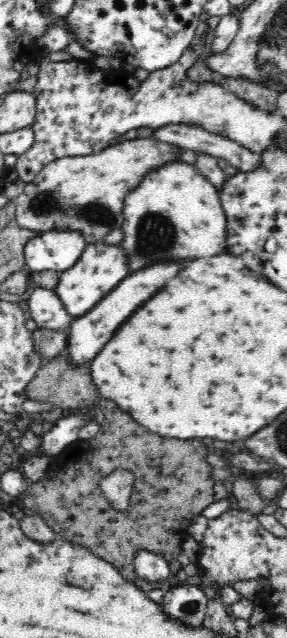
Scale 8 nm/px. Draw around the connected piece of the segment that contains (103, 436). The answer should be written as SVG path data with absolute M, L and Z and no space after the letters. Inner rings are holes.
M100 398L98 406L104 413L104 422L100 425L98 434L89 442L72 442L60 454L53 456L50 470L47 470L39 481L31 482L26 494L22 494L22 498L26 496L23 500L24 506L40 515L59 537L112 563L127 581L136 581L137 572L133 565L136 550L148 550L163 555L170 564L171 573L176 575L181 568L178 556L182 551L184 538L189 535L192 518L201 515L212 503L230 496L227 483L215 482L210 477L212 466L204 459L208 452L200 440L160 438L158 434L144 430L138 422L130 418L130 414L124 414L124 410L120 410L109 398ZM116 469L133 472L136 480L125 510L116 510L100 488L100 481Z

